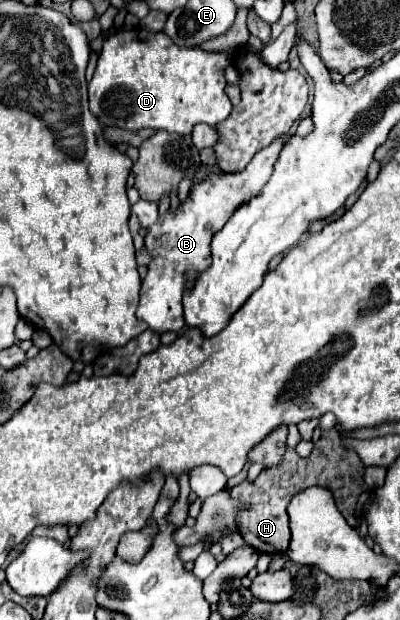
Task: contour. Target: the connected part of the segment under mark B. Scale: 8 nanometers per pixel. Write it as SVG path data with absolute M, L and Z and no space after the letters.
M283 135L281 139L275 139L269 147L259 151L247 169L239 173L223 173L213 171L203 175L175 211L167 211L165 215L159 215L159 207L155 201L137 201L131 211L137 213L141 227L147 229L145 233L145 247L151 253L149 271L141 283L141 299L137 307L137 319L145 321L149 329L155 333L175 331L179 333L185 327L185 321L181 317L181 299L187 291L191 291L195 279L211 267L211 239L213 235L229 221L229 217L245 205L249 199L257 197L263 189L263 183L269 179L269 173L273 171L273 163L277 161L277 155L281 153L281 147L285 145L289 137Z

